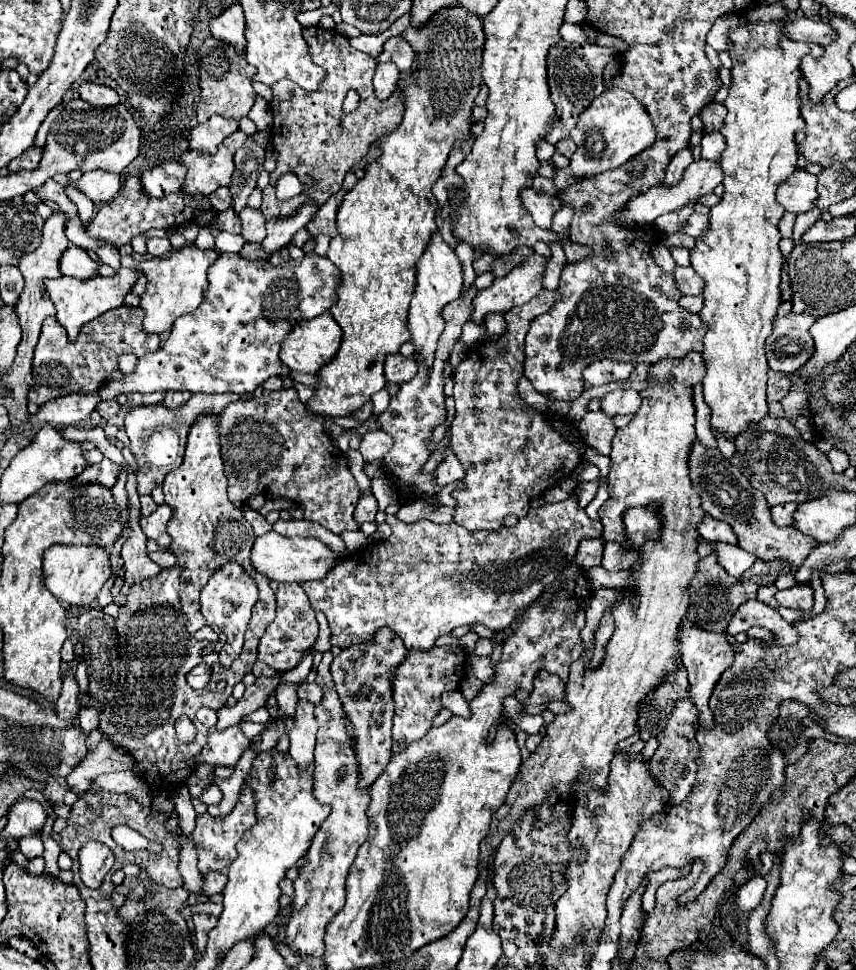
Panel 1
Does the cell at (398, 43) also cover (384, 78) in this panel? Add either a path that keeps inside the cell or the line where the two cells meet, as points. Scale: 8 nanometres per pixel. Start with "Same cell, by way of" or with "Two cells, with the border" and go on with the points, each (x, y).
Two cells, with the border (377, 64), (393, 62), (398, 67), (398, 70), (401, 72), (401, 75)

